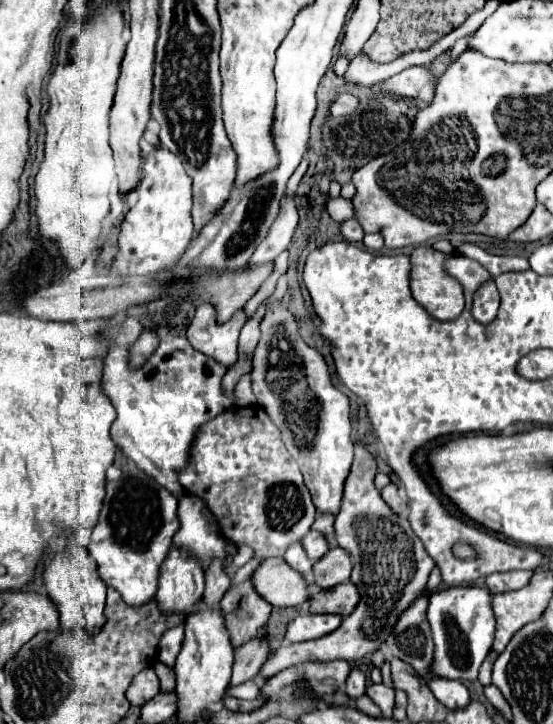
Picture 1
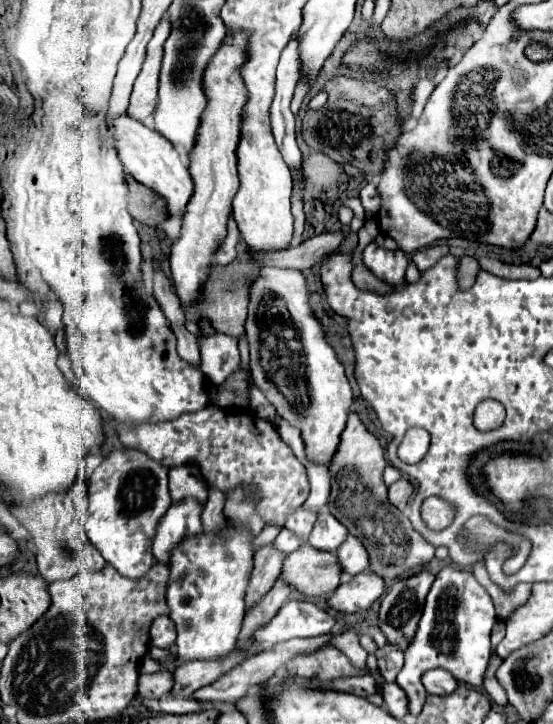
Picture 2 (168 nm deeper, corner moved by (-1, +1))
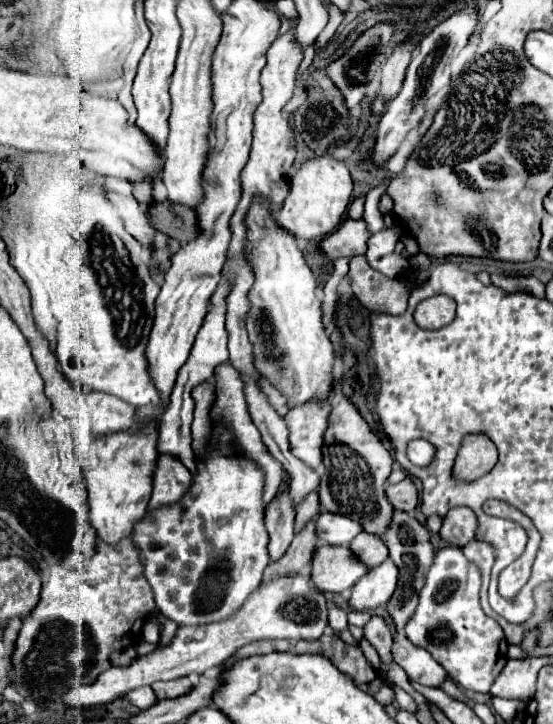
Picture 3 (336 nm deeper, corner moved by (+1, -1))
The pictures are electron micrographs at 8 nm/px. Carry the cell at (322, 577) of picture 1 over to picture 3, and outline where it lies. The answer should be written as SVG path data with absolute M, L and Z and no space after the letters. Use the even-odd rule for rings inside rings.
M362 532L358 534L352 544L350 544L352 552L364 560L364 564L368 568L374 568L374 566L380 566L386 558L388 558L388 546L384 542L382 536L378 534L370 534L370 532Z

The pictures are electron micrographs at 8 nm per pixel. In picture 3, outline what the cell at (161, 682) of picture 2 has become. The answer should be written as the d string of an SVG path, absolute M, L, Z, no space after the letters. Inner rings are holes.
M178 678L178 680L172 680L172 682L152 684L152 690L154 690L158 700L180 698L180 696L184 696L184 694L188 694L192 690L192 682L188 678Z

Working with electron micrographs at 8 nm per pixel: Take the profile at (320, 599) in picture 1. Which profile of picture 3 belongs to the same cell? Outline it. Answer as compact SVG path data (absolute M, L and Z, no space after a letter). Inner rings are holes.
M392 560L372 568L356 586L350 598L352 610L374 610L388 604L398 586L398 566Z

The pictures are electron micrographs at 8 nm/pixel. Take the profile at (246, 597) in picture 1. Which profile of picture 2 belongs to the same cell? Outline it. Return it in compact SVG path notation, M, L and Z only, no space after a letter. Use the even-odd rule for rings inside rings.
M272 546L260 548L260 552L256 552L254 556L254 566L248 578L248 588L246 588L246 612L252 610L252 606L260 604L260 598L264 598L270 588L274 586L278 574L280 574L280 566L284 562L284 554L276 552Z

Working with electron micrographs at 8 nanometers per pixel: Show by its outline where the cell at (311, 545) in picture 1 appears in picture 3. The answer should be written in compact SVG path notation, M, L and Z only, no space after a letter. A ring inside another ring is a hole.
M322 512L318 516L318 536L322 544L338 544L348 546L354 536L358 536L364 530L364 526L348 516L334 514L334 512Z

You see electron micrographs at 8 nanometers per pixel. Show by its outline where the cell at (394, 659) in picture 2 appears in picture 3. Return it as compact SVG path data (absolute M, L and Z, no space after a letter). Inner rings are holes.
M372 614L372 618L364 624L364 638L370 640L370 644L378 650L378 654L384 662L392 662L390 648L392 648L394 636L392 636L390 624L382 616Z

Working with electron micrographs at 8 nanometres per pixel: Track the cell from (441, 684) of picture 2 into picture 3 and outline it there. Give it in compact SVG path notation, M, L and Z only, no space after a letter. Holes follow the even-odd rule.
M398 636L394 640L392 658L406 670L410 680L420 682L424 686L438 688L448 678L446 672L442 672L442 666L434 662L424 648L412 644L406 636Z

